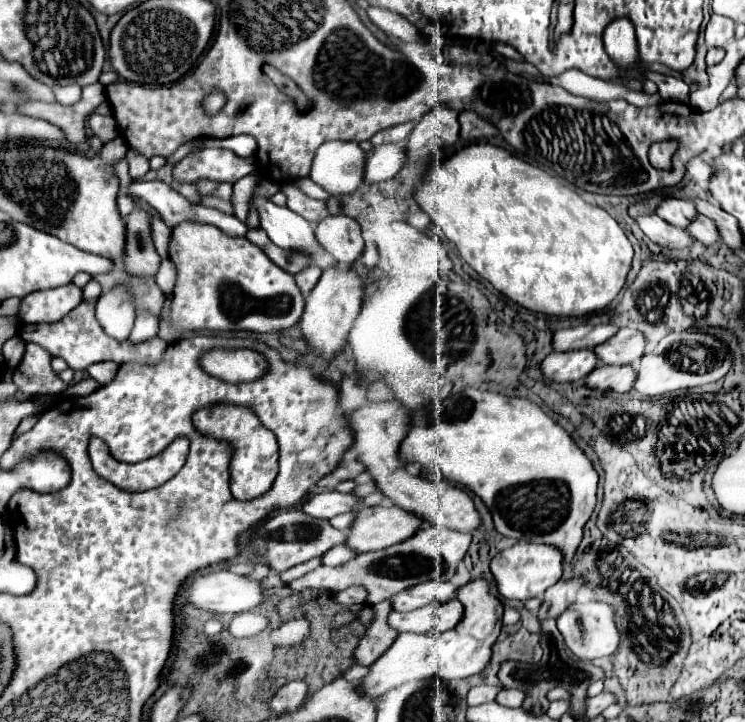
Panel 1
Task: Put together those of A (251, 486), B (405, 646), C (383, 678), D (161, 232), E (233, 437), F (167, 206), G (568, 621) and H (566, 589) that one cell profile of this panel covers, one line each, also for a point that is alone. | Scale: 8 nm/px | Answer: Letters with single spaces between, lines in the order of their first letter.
A E
B C
D
F
G
H

